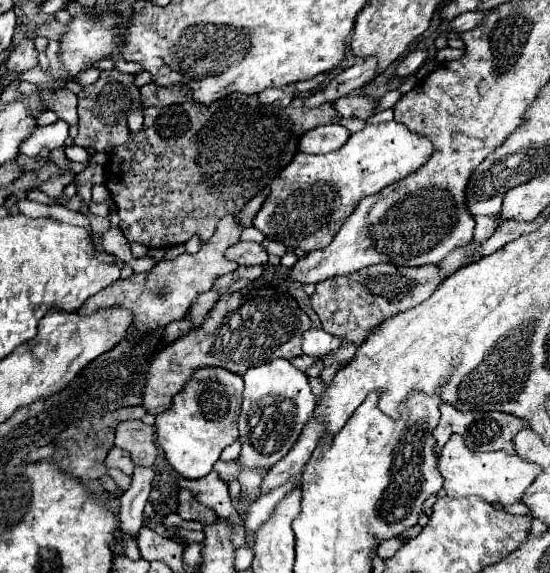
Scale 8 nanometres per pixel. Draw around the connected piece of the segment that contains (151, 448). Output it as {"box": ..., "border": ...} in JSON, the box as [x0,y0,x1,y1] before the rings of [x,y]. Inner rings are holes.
{"box":[116,421,158,465],"border":[[[122,421],[116,427],[116,447],[126,449],[136,465],[152,465],[158,449],[154,427],[142,421]]]}

